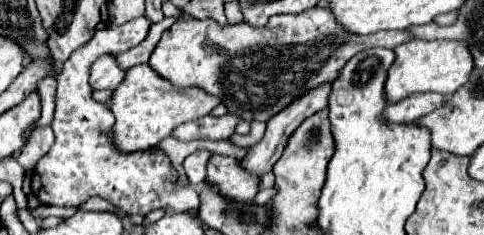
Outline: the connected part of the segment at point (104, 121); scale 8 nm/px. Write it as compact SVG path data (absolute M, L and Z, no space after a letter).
M139 16L125 24L97 30L85 46L71 54L57 74L55 120L51 124L57 140L37 162L31 178L33 194L43 204L69 208L83 204L91 196L101 196L125 214L147 214L149 210L159 208L173 210L173 214L199 210L197 188L175 188L177 178L171 168L171 160L161 148L137 154L121 154L121 150L113 150L113 142L109 142L109 134L113 134L113 114L109 114L109 104L101 104L91 96L91 64L103 54L119 54L137 46L145 40L149 26L151 22L145 16Z

